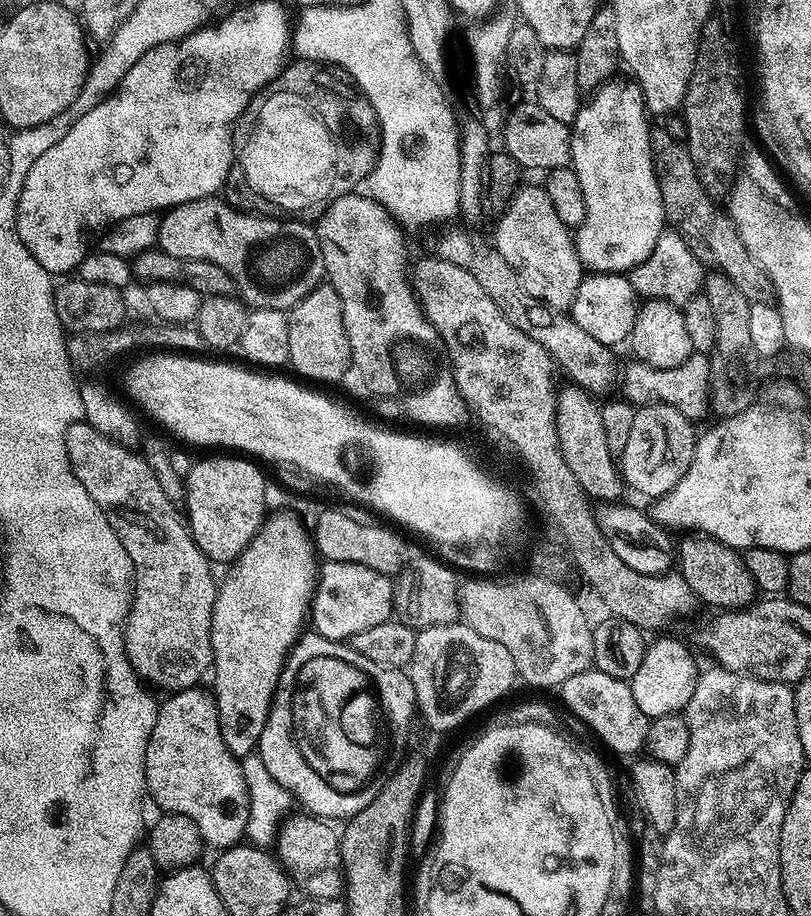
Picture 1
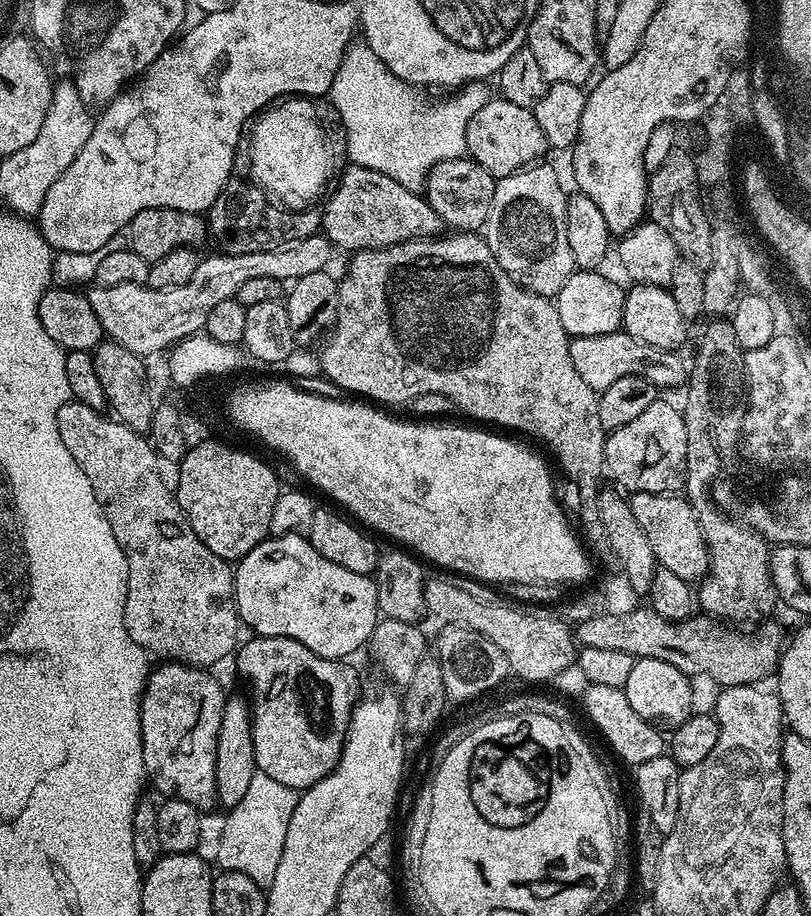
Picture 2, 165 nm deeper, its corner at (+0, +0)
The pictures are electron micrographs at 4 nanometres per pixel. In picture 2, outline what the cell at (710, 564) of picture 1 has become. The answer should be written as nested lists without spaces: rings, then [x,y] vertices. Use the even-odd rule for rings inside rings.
[[[634,492],[627,501],[638,526],[642,526],[642,534],[646,534],[646,542],[650,542],[650,550],[654,550],[659,567],[689,582],[699,582],[708,575],[708,544],[688,499],[680,494]]]

